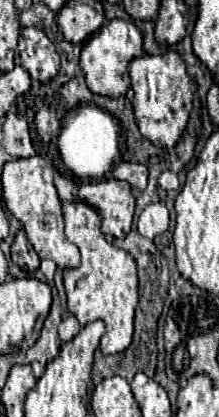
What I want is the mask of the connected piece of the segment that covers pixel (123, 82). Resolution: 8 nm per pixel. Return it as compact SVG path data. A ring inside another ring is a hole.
M110 19L106 21L98 31L90 35L86 45L80 53L80 67L86 77L86 85L92 93L106 95L106 97L120 97L126 95L130 87L130 75L128 75L128 63L130 59L142 55L142 33L132 21L124 19Z

